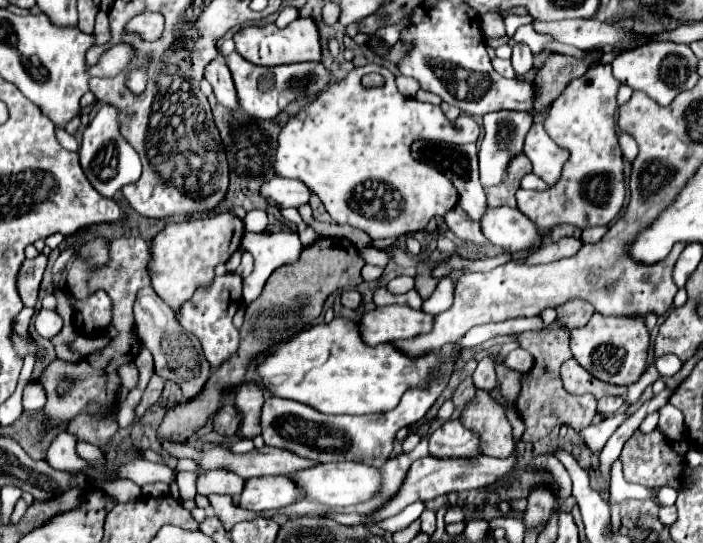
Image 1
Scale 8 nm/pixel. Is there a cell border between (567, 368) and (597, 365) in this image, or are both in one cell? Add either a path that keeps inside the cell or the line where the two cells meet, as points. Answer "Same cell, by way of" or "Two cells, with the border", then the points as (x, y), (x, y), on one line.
Two cells, with the border (572, 357), (595, 378), (609, 384), (628, 387)

